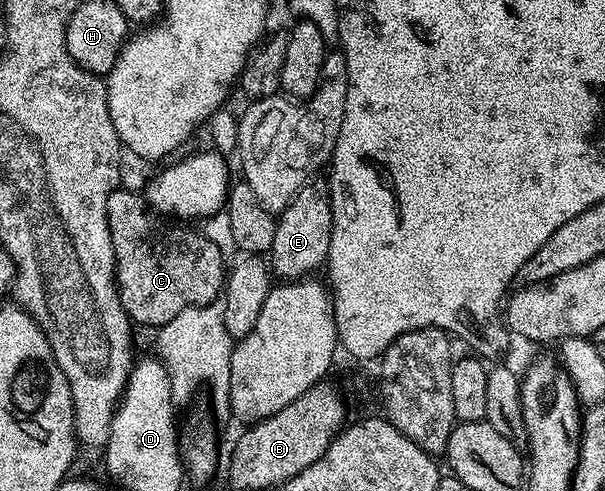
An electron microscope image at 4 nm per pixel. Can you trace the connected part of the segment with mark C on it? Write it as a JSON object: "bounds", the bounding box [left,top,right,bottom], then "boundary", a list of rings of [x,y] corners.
{"bounds":[107,187,227,327],"boundary":[[[118,187],[107,199],[107,223],[117,264],[117,296],[130,322],[160,327],[171,323],[179,311],[196,305],[212,305],[222,296],[227,276],[226,257],[215,243],[206,239],[204,232],[193,227],[170,223],[154,213],[140,192],[132,193],[126,187]]]}

